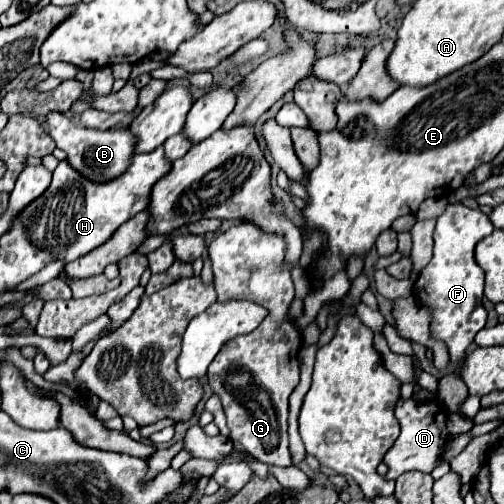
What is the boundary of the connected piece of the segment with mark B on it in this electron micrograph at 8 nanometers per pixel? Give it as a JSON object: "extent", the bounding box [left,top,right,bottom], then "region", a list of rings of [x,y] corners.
{"extent":[47,111,133,181],"region":[[[61,111],[47,113],[47,125],[49,135],[55,139],[57,147],[61,147],[67,153],[67,161],[79,171],[85,173],[85,177],[93,181],[107,181],[109,177],[117,177],[129,165],[129,157],[133,157],[133,137],[129,137],[127,129],[119,131],[95,131],[85,129],[81,125],[73,125]]]}

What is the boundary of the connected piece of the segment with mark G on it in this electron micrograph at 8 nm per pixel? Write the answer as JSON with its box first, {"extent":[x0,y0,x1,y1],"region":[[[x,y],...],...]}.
{"extent":[207,223,303,467],"region":[[[239,223],[235,227],[229,227],[223,235],[211,241],[209,245],[209,259],[215,273],[215,291],[217,301],[231,301],[231,299],[247,299],[261,307],[265,307],[269,313],[263,319],[263,323],[247,333],[229,339],[213,363],[207,369],[207,383],[215,395],[219,395],[223,403],[223,411],[227,415],[227,427],[231,431],[229,439],[239,441],[255,459],[261,463],[273,463],[287,467],[291,465],[291,453],[287,447],[287,399],[291,391],[299,383],[299,349],[303,345],[301,331],[295,327],[293,319],[289,317],[291,303],[295,299],[295,285],[289,275],[289,271],[283,269],[285,263],[285,237],[279,233],[263,233],[261,227],[255,227],[253,223]]]}

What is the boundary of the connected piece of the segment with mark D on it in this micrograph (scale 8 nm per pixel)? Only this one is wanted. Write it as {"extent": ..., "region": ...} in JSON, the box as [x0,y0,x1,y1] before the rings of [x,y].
{"extent":[385,401,447,479],"region":[[[399,401],[395,415],[401,423],[401,435],[397,437],[395,445],[387,451],[385,463],[389,465],[387,479],[397,479],[405,471],[423,471],[431,473],[439,459],[443,459],[445,443],[447,443],[447,429],[445,429],[445,409],[437,405],[437,401]]]}

